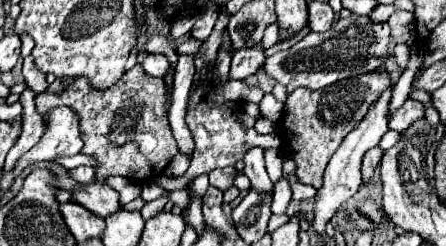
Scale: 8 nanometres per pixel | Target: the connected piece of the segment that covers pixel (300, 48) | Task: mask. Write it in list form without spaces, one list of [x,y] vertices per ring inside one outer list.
[[[363,16],[341,18],[327,32],[309,32],[293,48],[269,56],[265,62],[265,72],[283,86],[287,86],[287,92],[293,92],[299,86],[315,90],[331,86],[345,78],[385,70],[385,60],[391,56],[389,30],[391,28],[387,22],[371,22]]]

